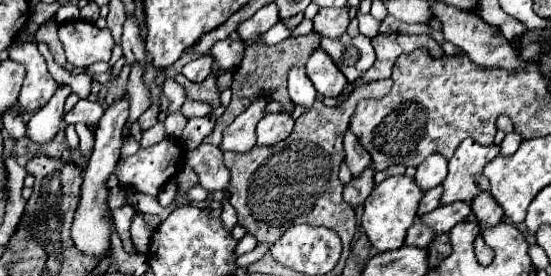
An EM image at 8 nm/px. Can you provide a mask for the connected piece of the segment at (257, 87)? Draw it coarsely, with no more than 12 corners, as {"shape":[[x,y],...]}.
{"shape":[[315,31],[277,45],[251,43],[233,75],[233,97],[203,143],[261,95],[293,111],[287,73],[317,49]]}

